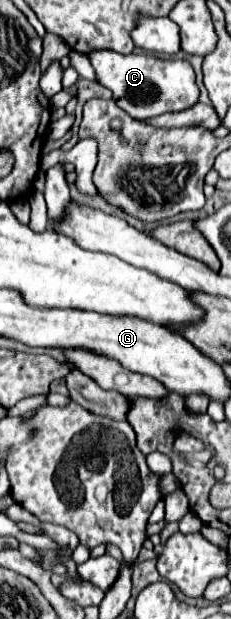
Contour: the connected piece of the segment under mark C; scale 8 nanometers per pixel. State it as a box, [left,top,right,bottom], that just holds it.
[89,52,199,120]

